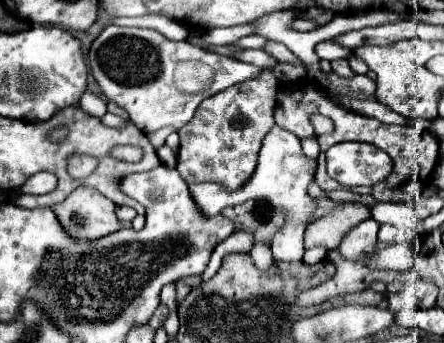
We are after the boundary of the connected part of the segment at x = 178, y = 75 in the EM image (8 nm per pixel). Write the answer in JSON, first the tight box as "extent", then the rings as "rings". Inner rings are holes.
{"extent":[88,26,262,134],"rings":[[[106,26],[98,38],[92,40],[88,50],[88,64],[92,70],[92,76],[100,84],[100,90],[108,100],[114,100],[120,108],[124,108],[130,114],[130,120],[146,134],[162,128],[162,126],[174,126],[182,128],[192,116],[194,110],[200,106],[204,98],[214,96],[222,88],[246,82],[250,78],[256,78],[262,68],[254,64],[240,62],[230,56],[206,52],[190,42],[172,42],[164,38],[156,30],[144,30],[144,28],[124,28],[124,26]]]}

